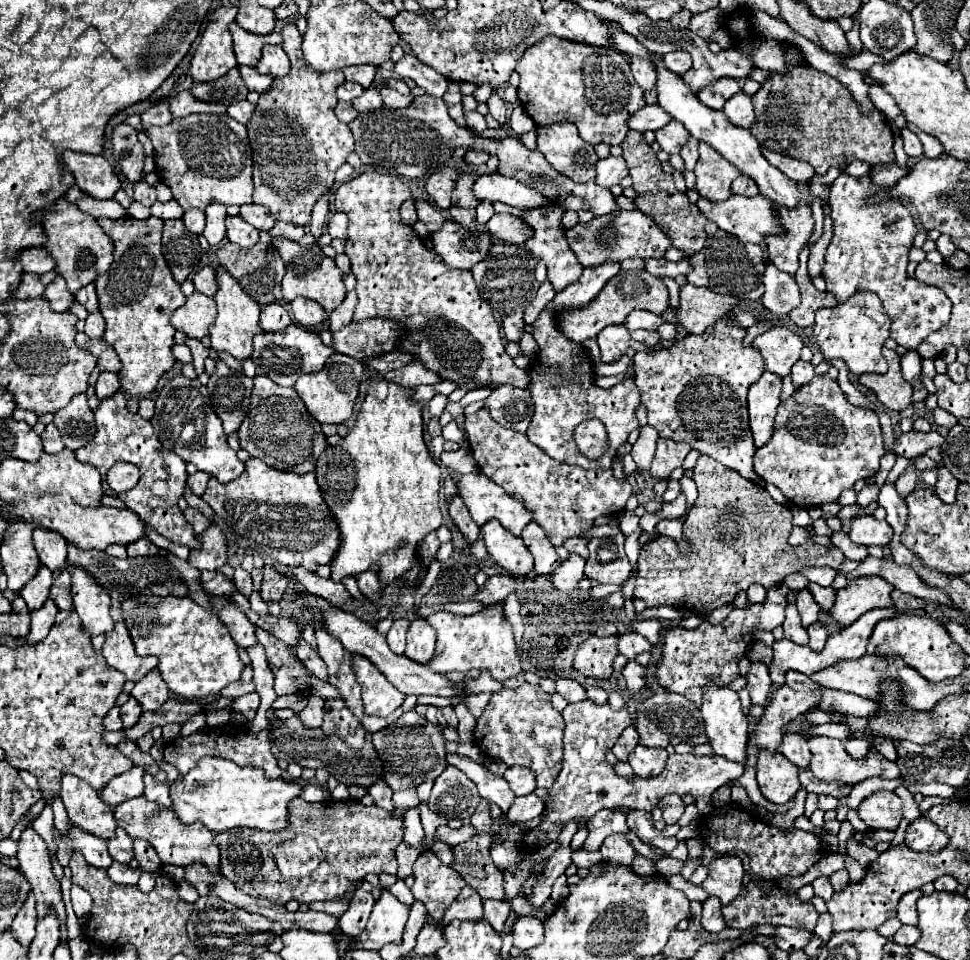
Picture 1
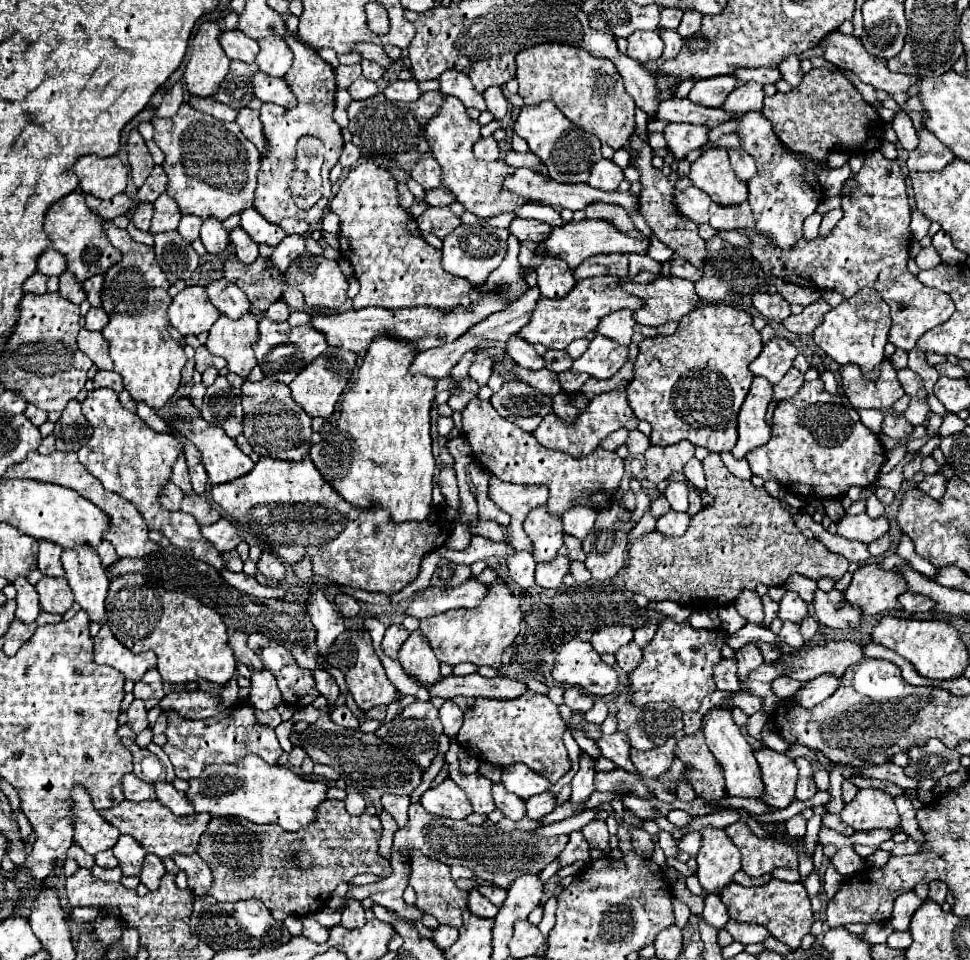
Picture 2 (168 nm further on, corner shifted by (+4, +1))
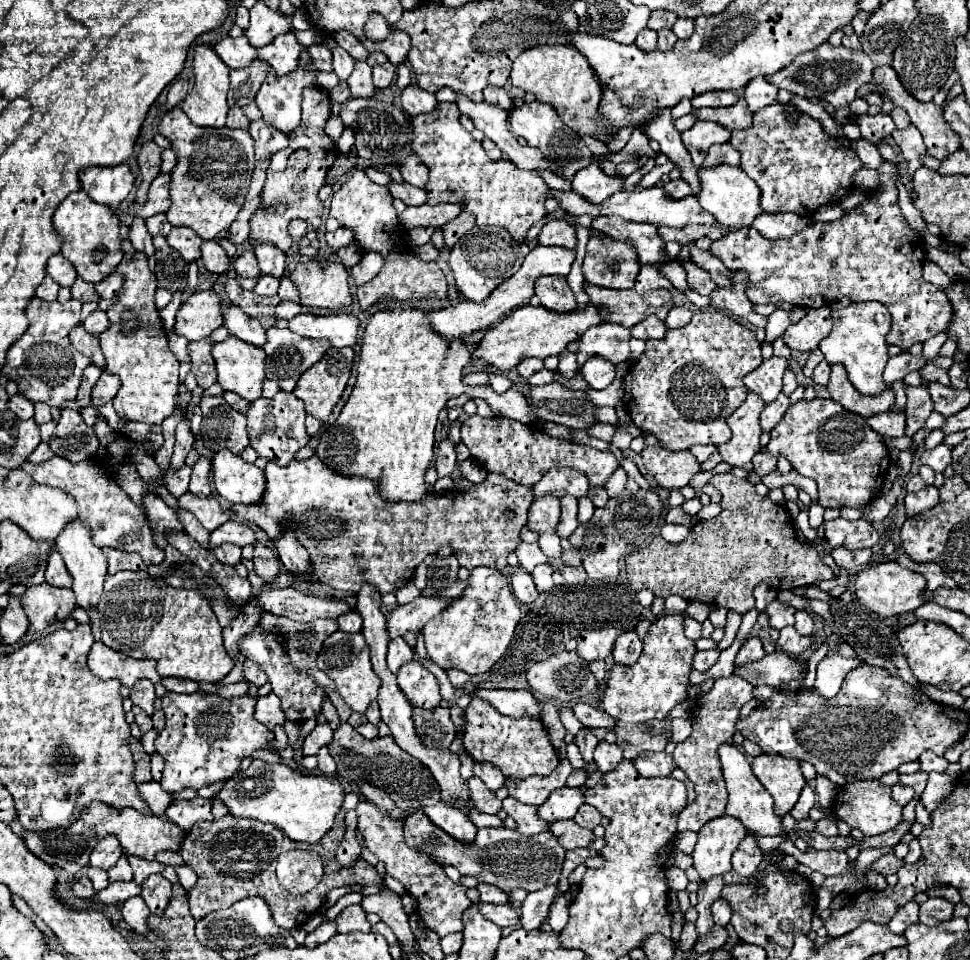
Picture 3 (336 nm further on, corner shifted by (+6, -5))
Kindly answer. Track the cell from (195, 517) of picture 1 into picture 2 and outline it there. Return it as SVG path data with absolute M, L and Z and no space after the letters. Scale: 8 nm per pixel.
M189 494L189 496L185 496L183 502L181 502L181 510L193 514L199 526L213 524L213 522L217 522L217 520L221 518L221 514L213 508L213 504L211 504L203 494L201 494L201 496L199 496L199 494Z

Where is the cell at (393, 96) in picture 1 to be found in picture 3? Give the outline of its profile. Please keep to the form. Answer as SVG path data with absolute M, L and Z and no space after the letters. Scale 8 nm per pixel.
M411 84L409 88L405 88L401 92L401 104L407 114L415 116L421 112L431 112L437 106L437 98L435 98L435 94L429 94L429 92L421 90L419 86Z

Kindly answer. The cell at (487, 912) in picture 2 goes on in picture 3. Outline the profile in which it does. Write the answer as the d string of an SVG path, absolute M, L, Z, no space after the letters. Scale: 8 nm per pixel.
M479 902L479 908L485 918L495 922L499 928L511 928L519 922L519 912L513 908L513 904L483 904Z

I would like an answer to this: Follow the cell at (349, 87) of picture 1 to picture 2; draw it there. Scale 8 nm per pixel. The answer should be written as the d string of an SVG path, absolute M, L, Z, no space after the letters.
M353 64L353 66L337 66L335 68L335 76L337 76L337 88L349 88L351 82L355 82L355 78L361 76L361 66Z

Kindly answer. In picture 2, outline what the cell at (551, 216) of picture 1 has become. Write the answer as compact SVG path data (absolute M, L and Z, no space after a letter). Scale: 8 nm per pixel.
M545 256L537 268L537 284L545 298L563 298L575 286L575 278L567 262L555 256Z

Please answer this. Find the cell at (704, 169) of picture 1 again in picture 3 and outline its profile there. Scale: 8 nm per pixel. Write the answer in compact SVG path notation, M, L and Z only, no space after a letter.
M713 166L713 168L701 168L699 170L699 180L701 180L701 192L699 192L699 204L703 210L707 210L717 224L725 228L741 228L741 226L751 226L753 220L763 214L761 208L761 192L759 186L741 170L733 166Z

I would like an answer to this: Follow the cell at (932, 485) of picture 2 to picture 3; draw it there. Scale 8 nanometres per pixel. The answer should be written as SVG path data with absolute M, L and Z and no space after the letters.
M927 486L921 492L907 494L905 496L905 514L907 518L913 518L917 514L923 514L925 510L931 510L939 504L939 490L935 486Z

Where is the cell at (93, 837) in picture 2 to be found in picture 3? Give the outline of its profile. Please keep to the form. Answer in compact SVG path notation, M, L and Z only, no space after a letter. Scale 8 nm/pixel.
M107 836L105 840L101 840L95 850L91 852L91 860L89 864L93 868L99 868L99 870L109 870L117 864L117 860L123 856L123 850L119 846L119 840L115 836Z

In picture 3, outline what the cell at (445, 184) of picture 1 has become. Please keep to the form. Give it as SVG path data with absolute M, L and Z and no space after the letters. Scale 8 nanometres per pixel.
M411 154L409 160L403 160L399 170L401 170L401 176L403 176L405 182L409 182L417 188L425 188L427 178L429 178L429 170L427 170L427 166L421 164L417 154Z

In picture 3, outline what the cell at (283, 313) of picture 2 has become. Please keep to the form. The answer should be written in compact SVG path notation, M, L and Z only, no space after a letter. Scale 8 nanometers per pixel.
M279 302L277 304L277 318L291 320L297 314L301 314L301 304L299 302Z

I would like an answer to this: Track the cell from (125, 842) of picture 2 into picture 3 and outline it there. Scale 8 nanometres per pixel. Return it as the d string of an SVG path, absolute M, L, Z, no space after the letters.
M129 856L127 860L133 868L137 884L143 884L145 878L149 878L151 874L163 874L163 870L165 870L165 866L161 862L155 862L155 860L149 862L149 860L143 860L143 858L137 858L137 856Z

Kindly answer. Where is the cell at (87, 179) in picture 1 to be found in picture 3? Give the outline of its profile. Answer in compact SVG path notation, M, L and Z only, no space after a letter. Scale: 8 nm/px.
M127 164L89 166L79 176L87 196L109 208L119 208L135 184L135 174Z

